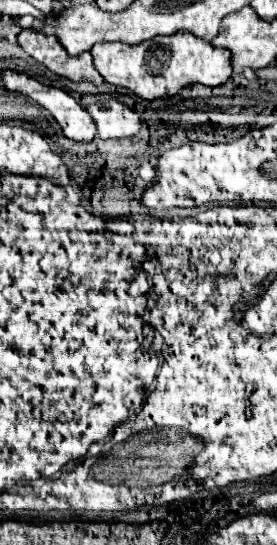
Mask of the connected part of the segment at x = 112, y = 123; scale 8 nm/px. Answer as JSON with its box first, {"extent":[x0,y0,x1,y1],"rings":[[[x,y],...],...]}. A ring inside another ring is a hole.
{"extent":[84,100,142,138],"rings":[[[114,100],[112,106],[88,104],[84,108],[96,122],[100,138],[124,138],[134,136],[140,130],[142,116],[120,100]]]}

